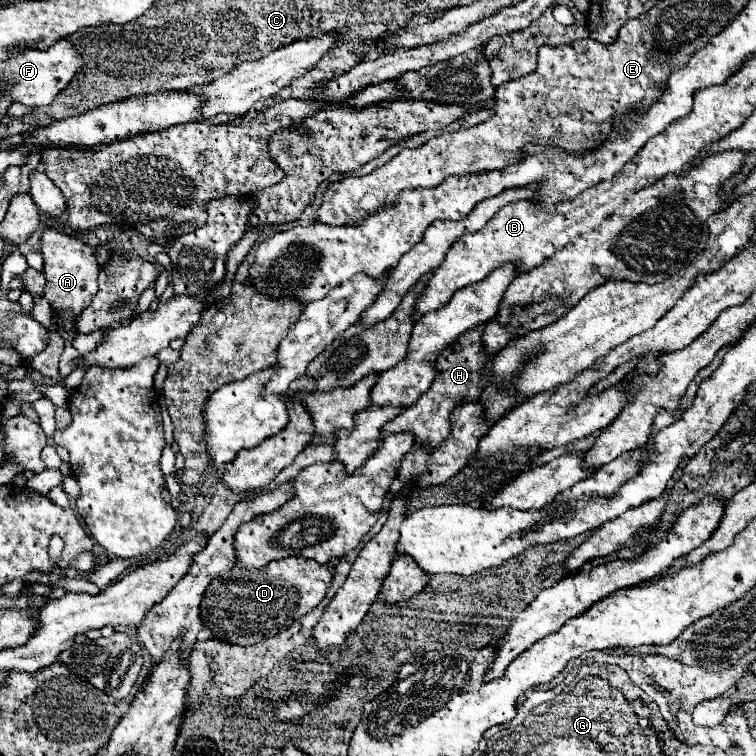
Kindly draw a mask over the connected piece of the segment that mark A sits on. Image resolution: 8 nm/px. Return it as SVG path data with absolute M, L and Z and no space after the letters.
M46 227L40 237L40 243L42 243L42 257L44 257L42 271L46 275L46 287L44 287L42 297L52 305L58 333L64 339L64 351L60 355L60 375L62 375L62 379L66 379L74 371L72 359L80 359L80 353L72 347L72 339L76 335L76 327L72 327L72 319L76 319L76 315L80 315L82 309L86 309L92 303L92 299L98 291L96 279L98 279L100 267L96 263L92 245L88 245L76 237L70 237L56 227Z

